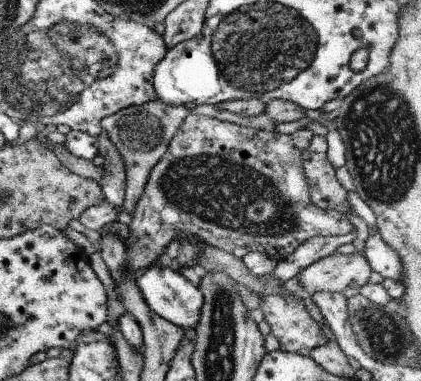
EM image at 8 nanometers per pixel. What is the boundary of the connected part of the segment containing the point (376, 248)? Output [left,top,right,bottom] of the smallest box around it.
[363,229,404,280]

